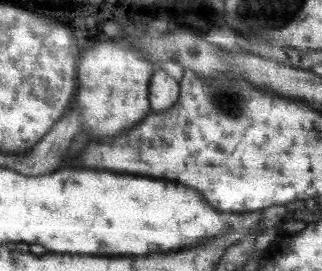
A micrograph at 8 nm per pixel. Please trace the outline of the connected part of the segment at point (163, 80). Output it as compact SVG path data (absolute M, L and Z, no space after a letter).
M157 69L151 80L151 107L160 114L170 110L181 98L181 82L176 82L170 74Z

